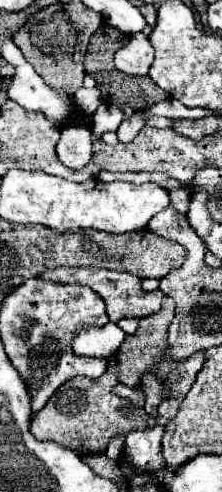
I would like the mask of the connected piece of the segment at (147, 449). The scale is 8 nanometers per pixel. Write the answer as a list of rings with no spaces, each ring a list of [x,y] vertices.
[[[152,426],[146,430],[132,430],[126,436],[124,452],[138,472],[156,472],[166,468],[162,456],[162,434],[164,426]]]

